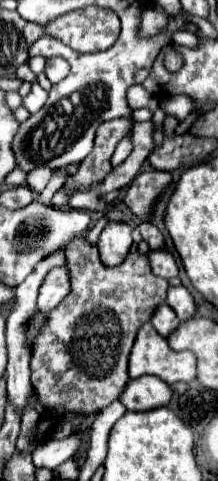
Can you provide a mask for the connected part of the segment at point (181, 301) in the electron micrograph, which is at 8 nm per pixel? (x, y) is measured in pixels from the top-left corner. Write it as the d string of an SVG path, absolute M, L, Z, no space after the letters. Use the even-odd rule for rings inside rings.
M170 286L170 288L168 288L166 304L168 304L170 308L174 308L174 312L178 314L180 320L188 320L188 318L192 318L194 312L196 312L192 294L190 294L184 286L178 286L178 288Z

